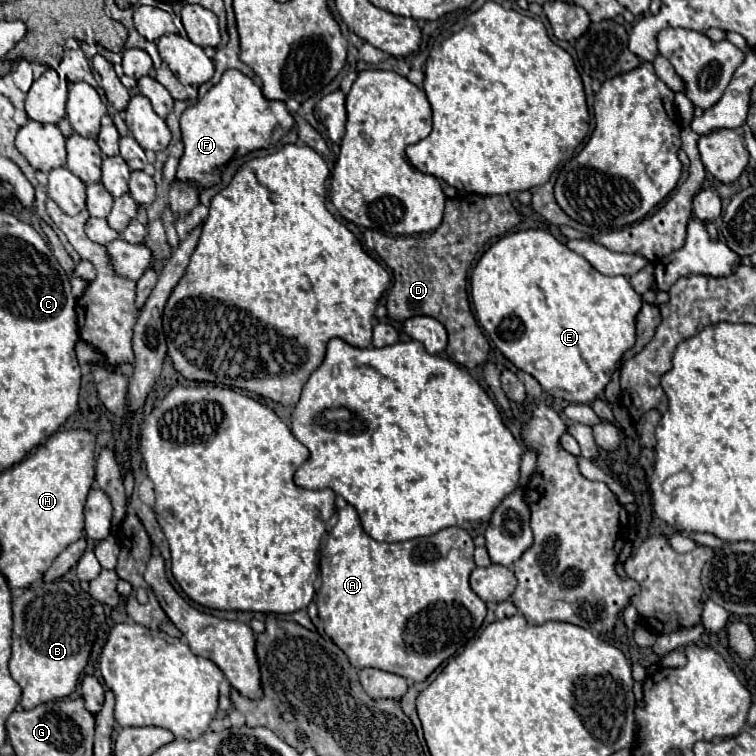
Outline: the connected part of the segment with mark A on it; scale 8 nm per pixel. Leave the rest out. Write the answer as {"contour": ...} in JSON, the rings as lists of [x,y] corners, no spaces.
{"contour":[[[353,505],[339,509],[337,519],[323,549],[321,589],[317,593],[319,619],[323,621],[325,633],[355,669],[375,667],[409,681],[425,681],[443,661],[463,651],[475,639],[487,613],[485,603],[469,587],[469,575],[475,569],[471,535],[465,529],[449,527],[435,535],[403,543],[379,543],[363,531]]]}

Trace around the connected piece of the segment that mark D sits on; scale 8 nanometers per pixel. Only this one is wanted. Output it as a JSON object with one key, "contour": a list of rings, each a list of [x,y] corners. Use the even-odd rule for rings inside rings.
{"contour":[[[473,195],[473,199],[447,199],[441,227],[427,235],[427,239],[391,237],[367,229],[365,245],[377,253],[379,259],[383,259],[383,263],[393,271],[393,287],[385,303],[389,319],[405,321],[415,315],[429,315],[439,319],[451,339],[447,345],[447,355],[467,369],[483,365],[489,355],[489,343],[481,333],[467,301],[467,269],[471,267],[477,251],[485,247],[487,241],[509,233],[515,225],[521,223],[521,219],[521,213],[515,211],[507,195]],[[481,205],[485,211],[483,223]]]}

